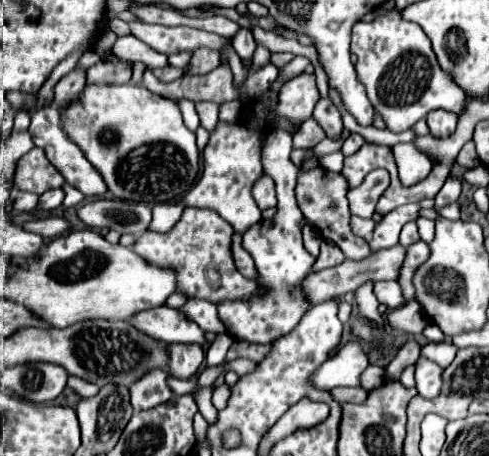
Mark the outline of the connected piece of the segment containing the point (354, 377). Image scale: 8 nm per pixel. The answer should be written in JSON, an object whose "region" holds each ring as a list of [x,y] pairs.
{"region":[[[353,338],[311,374],[311,384],[323,390],[335,386],[359,386],[359,376],[365,368],[367,354],[363,352],[363,344]]]}

